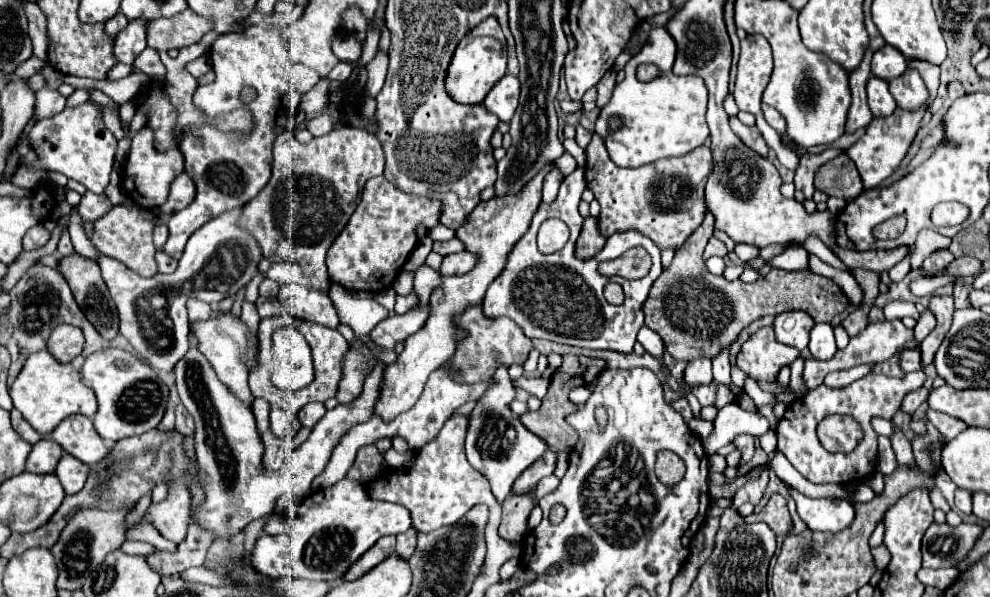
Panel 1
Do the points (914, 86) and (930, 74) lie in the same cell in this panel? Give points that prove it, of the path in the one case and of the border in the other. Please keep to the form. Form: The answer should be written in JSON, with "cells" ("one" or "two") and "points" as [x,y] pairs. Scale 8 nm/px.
{"cells":"two","points":[[908,69],[918,70],[919,74],[923,78],[930,93],[929,102],[927,102],[927,107],[930,108]]}

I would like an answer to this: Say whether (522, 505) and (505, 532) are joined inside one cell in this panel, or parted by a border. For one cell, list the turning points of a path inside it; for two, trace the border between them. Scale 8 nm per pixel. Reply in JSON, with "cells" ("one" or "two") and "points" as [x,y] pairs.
{"cells":"one","points":[[508,536]]}

